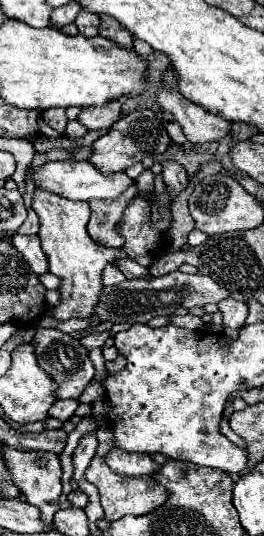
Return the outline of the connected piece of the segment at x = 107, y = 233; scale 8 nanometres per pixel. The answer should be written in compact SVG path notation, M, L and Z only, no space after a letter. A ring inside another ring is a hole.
M136 182L132 188L120 196L120 200L92 200L90 202L90 222L88 222L88 234L96 242L104 242L106 246L122 248L124 238L118 234L118 222L122 218L124 208L128 202L136 196Z

